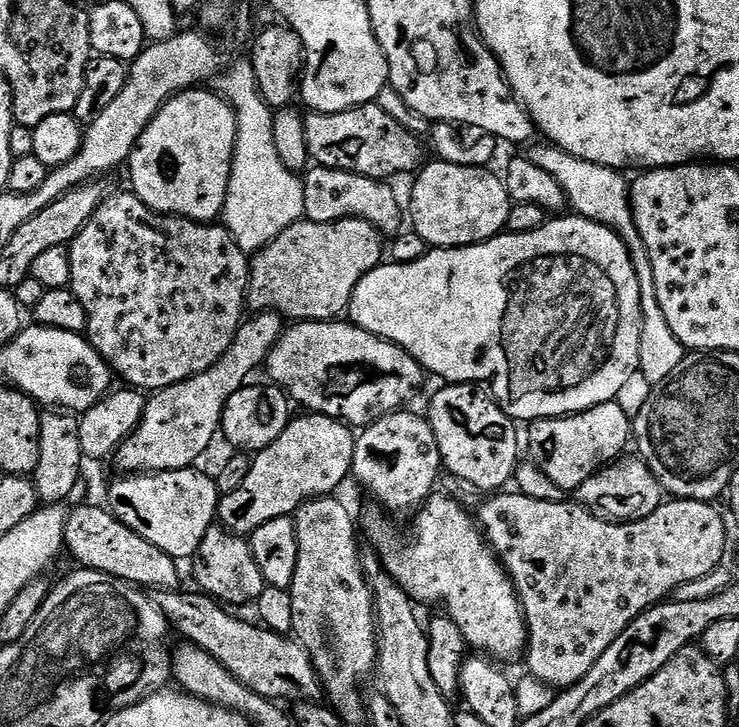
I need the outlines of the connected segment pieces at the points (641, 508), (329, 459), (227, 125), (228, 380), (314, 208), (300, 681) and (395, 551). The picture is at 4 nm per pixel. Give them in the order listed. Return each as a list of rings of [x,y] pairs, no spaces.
[[[626,457],[605,465],[575,491],[575,501],[583,504],[599,520],[612,523],[632,523],[644,520],[661,506],[664,494],[653,472],[639,457]]]
[[[300,414],[297,420],[288,420],[280,436],[270,446],[251,457],[252,469],[246,474],[246,482],[238,490],[228,496],[220,496],[218,500],[218,524],[224,531],[234,536],[251,537],[258,526],[266,526],[274,518],[292,516],[307,500],[328,498],[345,479],[349,479],[352,471],[352,459],[356,449],[356,436],[349,425],[340,420],[319,414]]]
[[[204,90],[179,92],[161,106],[138,138],[135,150],[126,161],[126,169],[132,175],[131,191],[150,211],[168,218],[207,224],[224,211],[232,173],[232,152],[236,148],[236,113],[215,91],[200,91]]]
[[[258,312],[249,315],[241,323],[240,329],[234,334],[234,342],[230,342],[230,350],[210,366],[202,374],[189,380],[178,382],[174,386],[162,389],[161,392],[147,397],[140,425],[127,436],[114,453],[117,473],[120,474],[151,474],[154,472],[176,472],[180,468],[192,468],[195,460],[212,444],[212,439],[221,431],[220,420],[224,416],[226,402],[240,388],[249,383],[248,375],[265,367],[270,350],[278,342],[282,331],[281,317],[275,312]]]
[[[312,166],[303,173],[304,185],[304,216],[309,220],[365,220],[373,224],[381,234],[396,234],[400,228],[400,204],[394,193],[388,189],[387,183],[371,180],[353,172],[341,172],[339,168],[322,168]]]
[[[184,590],[168,592],[168,625],[175,633],[177,631],[181,635],[181,639],[206,650],[218,662],[225,664],[230,670],[230,674],[241,680],[251,692],[256,692],[270,701],[316,702],[321,699],[320,679],[314,670],[312,659],[308,657],[308,652],[301,648],[295,639],[280,636],[277,632],[270,632],[267,628],[257,626],[255,623],[253,623],[254,625],[247,624],[246,621],[228,614],[229,611],[212,597],[201,592],[193,593],[186,594]]]
[[[436,494],[429,499],[428,503],[423,505],[415,513],[414,519],[416,521],[412,524],[412,537],[409,538],[408,544],[403,540],[402,537],[396,533],[396,528],[387,520],[389,517],[384,516],[372,516],[369,518],[365,524],[362,524],[362,528],[368,531],[368,540],[373,549],[378,553],[383,565],[388,570],[388,575],[400,585],[400,588],[408,596],[412,597],[413,601],[417,605],[420,604],[445,604],[448,609],[446,609],[446,615],[453,620],[455,626],[458,626],[459,630],[462,632],[462,636],[465,639],[467,647],[474,650],[477,648],[477,653],[483,654],[485,657],[491,658],[493,661],[501,662],[500,660],[516,660],[525,655],[528,646],[528,627],[524,621],[524,613],[520,611],[520,597],[516,594],[516,587],[512,585],[511,580],[508,579],[508,574],[504,570],[504,565],[500,563],[496,558],[495,552],[492,551],[491,547],[486,543],[486,537],[483,532],[480,531],[477,521],[459,504],[456,500],[451,500],[448,496],[440,496],[441,494]]]

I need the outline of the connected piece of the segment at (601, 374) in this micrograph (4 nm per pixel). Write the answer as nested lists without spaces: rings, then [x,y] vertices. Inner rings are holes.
[[[564,214],[559,218],[549,219],[538,230],[530,230],[526,234],[514,234],[513,232],[505,231],[498,236],[491,236],[488,240],[483,240],[480,244],[467,244],[465,248],[432,248],[425,251],[422,258],[418,258],[414,262],[406,262],[405,264],[394,264],[391,262],[381,262],[377,268],[370,270],[370,274],[366,274],[366,278],[362,278],[358,282],[358,286],[354,286],[354,294],[350,298],[346,309],[346,316],[351,323],[356,327],[369,332],[378,337],[380,340],[388,340],[391,344],[396,344],[400,348],[405,348],[414,359],[416,359],[425,373],[436,376],[441,376],[444,382],[448,384],[470,384],[473,386],[484,386],[484,383],[489,380],[492,383],[490,387],[491,395],[499,404],[502,411],[507,416],[512,417],[513,421],[531,422],[534,420],[554,420],[557,416],[575,416],[578,412],[585,412],[599,404],[611,404],[615,401],[618,390],[622,390],[622,385],[628,381],[635,372],[640,371],[640,328],[644,324],[642,318],[642,306],[640,305],[640,291],[638,290],[638,278],[634,274],[634,266],[630,262],[630,254],[628,247],[622,242],[622,238],[618,238],[618,234],[614,234],[604,224],[599,224],[593,220],[587,220],[584,216],[575,214]]]

